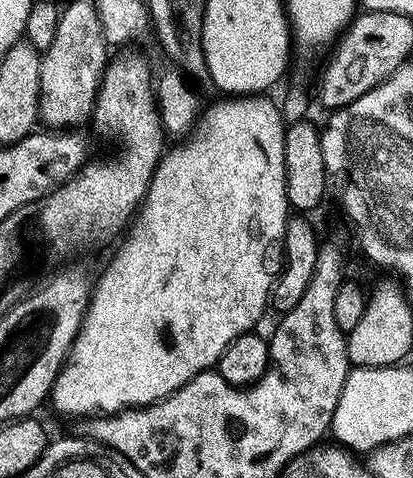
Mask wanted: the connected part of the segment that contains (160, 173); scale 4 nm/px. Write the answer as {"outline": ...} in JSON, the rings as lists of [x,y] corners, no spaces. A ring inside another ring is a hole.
{"outline":[[[247,94],[233,98],[218,98],[210,109],[201,115],[200,126],[181,141],[179,148],[165,153],[158,162],[154,177],[150,179],[150,188],[129,225],[130,233],[126,241],[118,248],[118,253],[110,260],[110,265],[102,272],[98,284],[93,285],[90,294],[90,305],[82,319],[80,330],[72,342],[66,363],[58,371],[54,388],[48,397],[49,403],[62,416],[93,418],[99,414],[125,412],[127,408],[140,408],[144,404],[155,404],[164,400],[180,386],[184,386],[196,374],[213,369],[224,350],[236,338],[246,332],[255,331],[259,326],[258,319],[265,314],[272,300],[272,289],[276,277],[281,273],[284,263],[282,243],[286,237],[288,205],[286,203],[286,175],[284,174],[284,138],[286,124],[277,103],[273,104],[262,94]]]}

